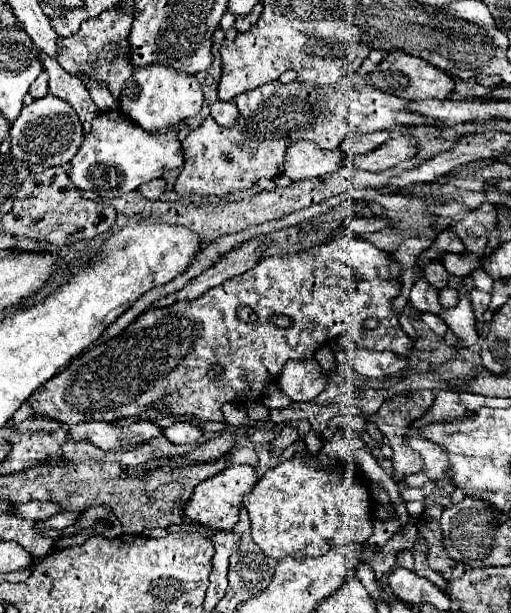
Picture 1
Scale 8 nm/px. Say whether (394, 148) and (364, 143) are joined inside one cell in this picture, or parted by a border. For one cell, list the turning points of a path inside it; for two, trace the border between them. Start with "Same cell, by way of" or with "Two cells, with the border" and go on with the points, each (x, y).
Two cells, with the border (350, 158), (374, 151), (390, 139), (391, 133)

